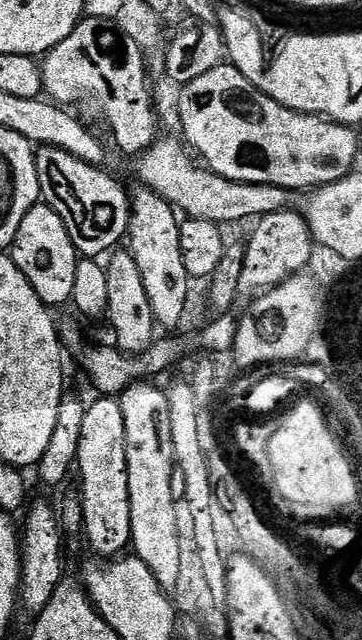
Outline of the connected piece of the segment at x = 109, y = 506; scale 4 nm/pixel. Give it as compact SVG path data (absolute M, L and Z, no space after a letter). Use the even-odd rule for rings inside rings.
M99 396L96 397L95 403L90 403L85 412L85 421L81 424L81 440L79 441L79 461L77 463L77 478L83 481L83 490L81 489L81 497L83 499L83 524L82 533L87 533L87 542L100 555L103 560L115 560L124 553L123 549L131 546L131 501L129 500L129 468L127 467L127 441L125 440L125 412L121 412L121 404L119 398L115 396Z

